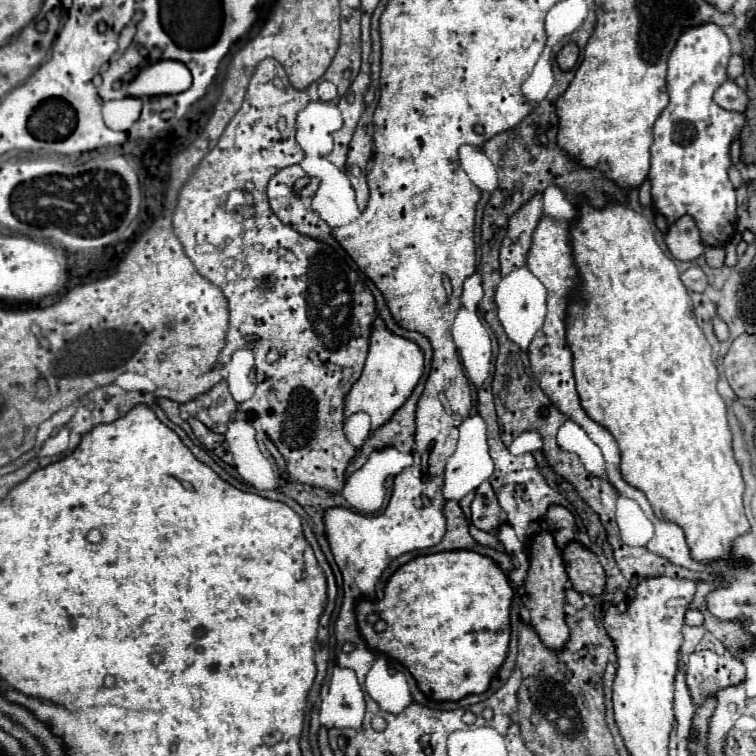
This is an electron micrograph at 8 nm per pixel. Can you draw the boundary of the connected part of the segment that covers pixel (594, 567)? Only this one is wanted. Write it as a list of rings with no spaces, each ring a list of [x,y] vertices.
[[[572,541],[564,547],[562,559],[566,565],[566,573],[572,581],[572,587],[578,593],[586,595],[600,595],[606,585],[604,569],[598,561],[598,557],[586,549],[582,543]]]

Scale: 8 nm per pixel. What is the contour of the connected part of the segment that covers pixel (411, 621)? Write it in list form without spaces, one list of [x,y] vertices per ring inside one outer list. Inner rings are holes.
[[[468,549],[420,555],[390,577],[382,601],[362,599],[358,603],[358,629],[370,649],[380,649],[388,657],[404,663],[426,695],[436,697],[436,701],[458,701],[470,693],[484,693],[504,663],[510,643],[512,597],[514,591],[506,573],[486,555]],[[380,619],[386,621],[386,631],[374,629]]]

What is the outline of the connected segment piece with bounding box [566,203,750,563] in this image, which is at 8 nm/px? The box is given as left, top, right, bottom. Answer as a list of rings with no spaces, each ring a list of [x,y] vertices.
[[[582,203],[578,207],[578,215],[580,215],[578,221],[570,229],[570,241],[572,241],[574,259],[576,259],[576,267],[580,271],[582,283],[580,283],[578,295],[572,301],[570,311],[568,311],[566,341],[568,341],[568,347],[574,355],[574,379],[576,379],[576,391],[580,395],[580,405],[592,421],[600,423],[602,427],[606,427],[614,435],[614,439],[620,447],[620,453],[622,453],[622,465],[620,465],[622,477],[632,487],[638,487],[640,491],[644,491],[644,495],[648,497],[648,501],[654,509],[654,515],[658,519],[672,521],[678,527],[682,527],[692,559],[696,559],[700,563],[714,563],[714,561],[722,561],[722,559],[728,561],[732,557],[734,539],[750,531],[750,523],[744,515],[744,505],[742,505],[742,493],[744,493],[746,485],[742,479],[740,465],[734,459],[734,451],[732,451],[732,431],[730,431],[728,417],[726,417],[728,407],[716,391],[718,369],[712,361],[712,351],[710,351],[712,347],[708,345],[704,333],[696,325],[692,299],[688,295],[688,289],[684,287],[674,261],[658,247],[654,233],[650,229],[650,223],[646,221],[644,215],[632,211],[630,207],[616,205],[616,203],[606,207],[606,211],[594,211],[594,207],[590,207],[588,203]]]

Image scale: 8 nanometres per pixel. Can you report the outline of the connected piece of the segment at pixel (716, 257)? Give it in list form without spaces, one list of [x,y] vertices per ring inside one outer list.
[[[706,247],[706,251],[704,251],[704,255],[706,255],[706,263],[710,265],[710,267],[722,267],[724,265],[724,255],[726,255],[726,251],[724,251],[724,247]]]

